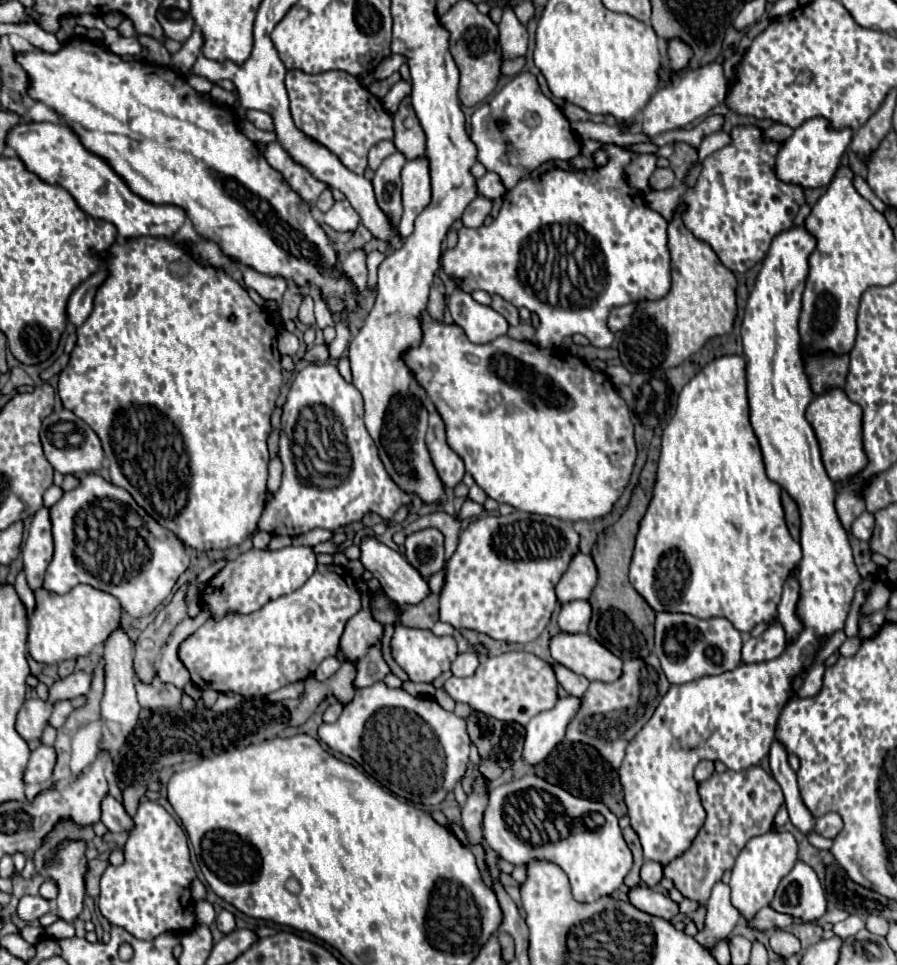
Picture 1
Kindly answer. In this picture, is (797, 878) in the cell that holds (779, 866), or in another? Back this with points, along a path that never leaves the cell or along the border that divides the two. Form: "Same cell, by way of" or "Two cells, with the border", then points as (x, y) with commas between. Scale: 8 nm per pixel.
Two cells, with the border (771, 906), (778, 885), (780, 884), (780, 881), (786, 875), (788, 875), (790, 871), (792, 871), (794, 865), (798, 862), (798, 860)

